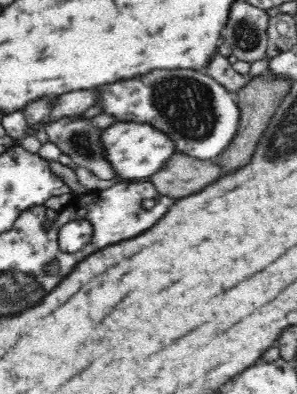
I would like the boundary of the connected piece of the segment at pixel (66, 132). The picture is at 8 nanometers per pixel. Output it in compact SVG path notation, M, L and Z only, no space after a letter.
M64 118L57 122L47 121L39 127L47 132L49 142L61 148L62 153L70 155L73 163L87 169L101 181L117 179L100 146L103 130L93 128L89 119Z

